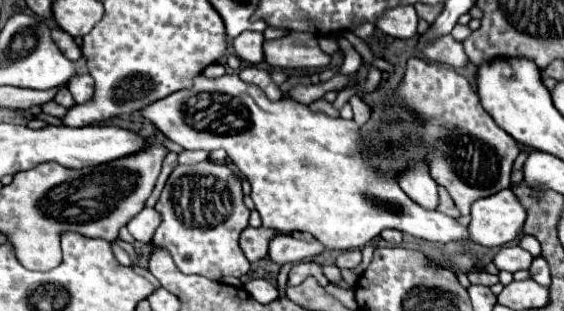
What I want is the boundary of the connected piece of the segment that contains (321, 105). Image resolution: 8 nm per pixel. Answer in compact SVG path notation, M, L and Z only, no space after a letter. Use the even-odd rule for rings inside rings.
M317 100L317 102L313 102L311 106L309 106L313 112L323 112L323 114L327 114L327 116L331 116L331 118L339 118L339 112L327 102L327 100Z

